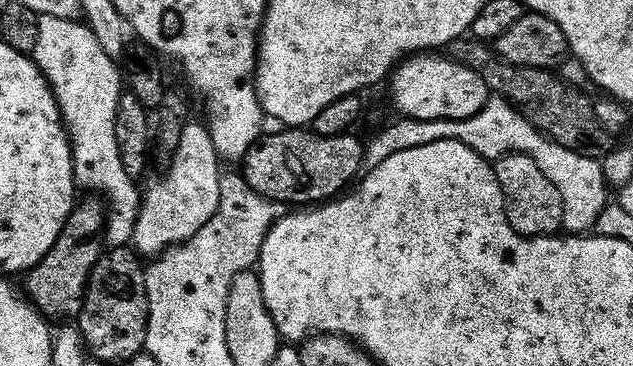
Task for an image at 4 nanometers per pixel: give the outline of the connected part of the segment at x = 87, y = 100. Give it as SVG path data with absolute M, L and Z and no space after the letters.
M53 17L40 19L34 60L52 88L52 94L60 102L60 114L64 116L64 127L72 141L77 186L81 190L89 189L92 192L89 194L106 202L103 244L114 249L131 246L140 214L142 189L136 186L139 184L130 175L126 175L122 155L118 155L114 123L118 115L118 101L122 96L121 66L102 51L94 31L86 24Z

